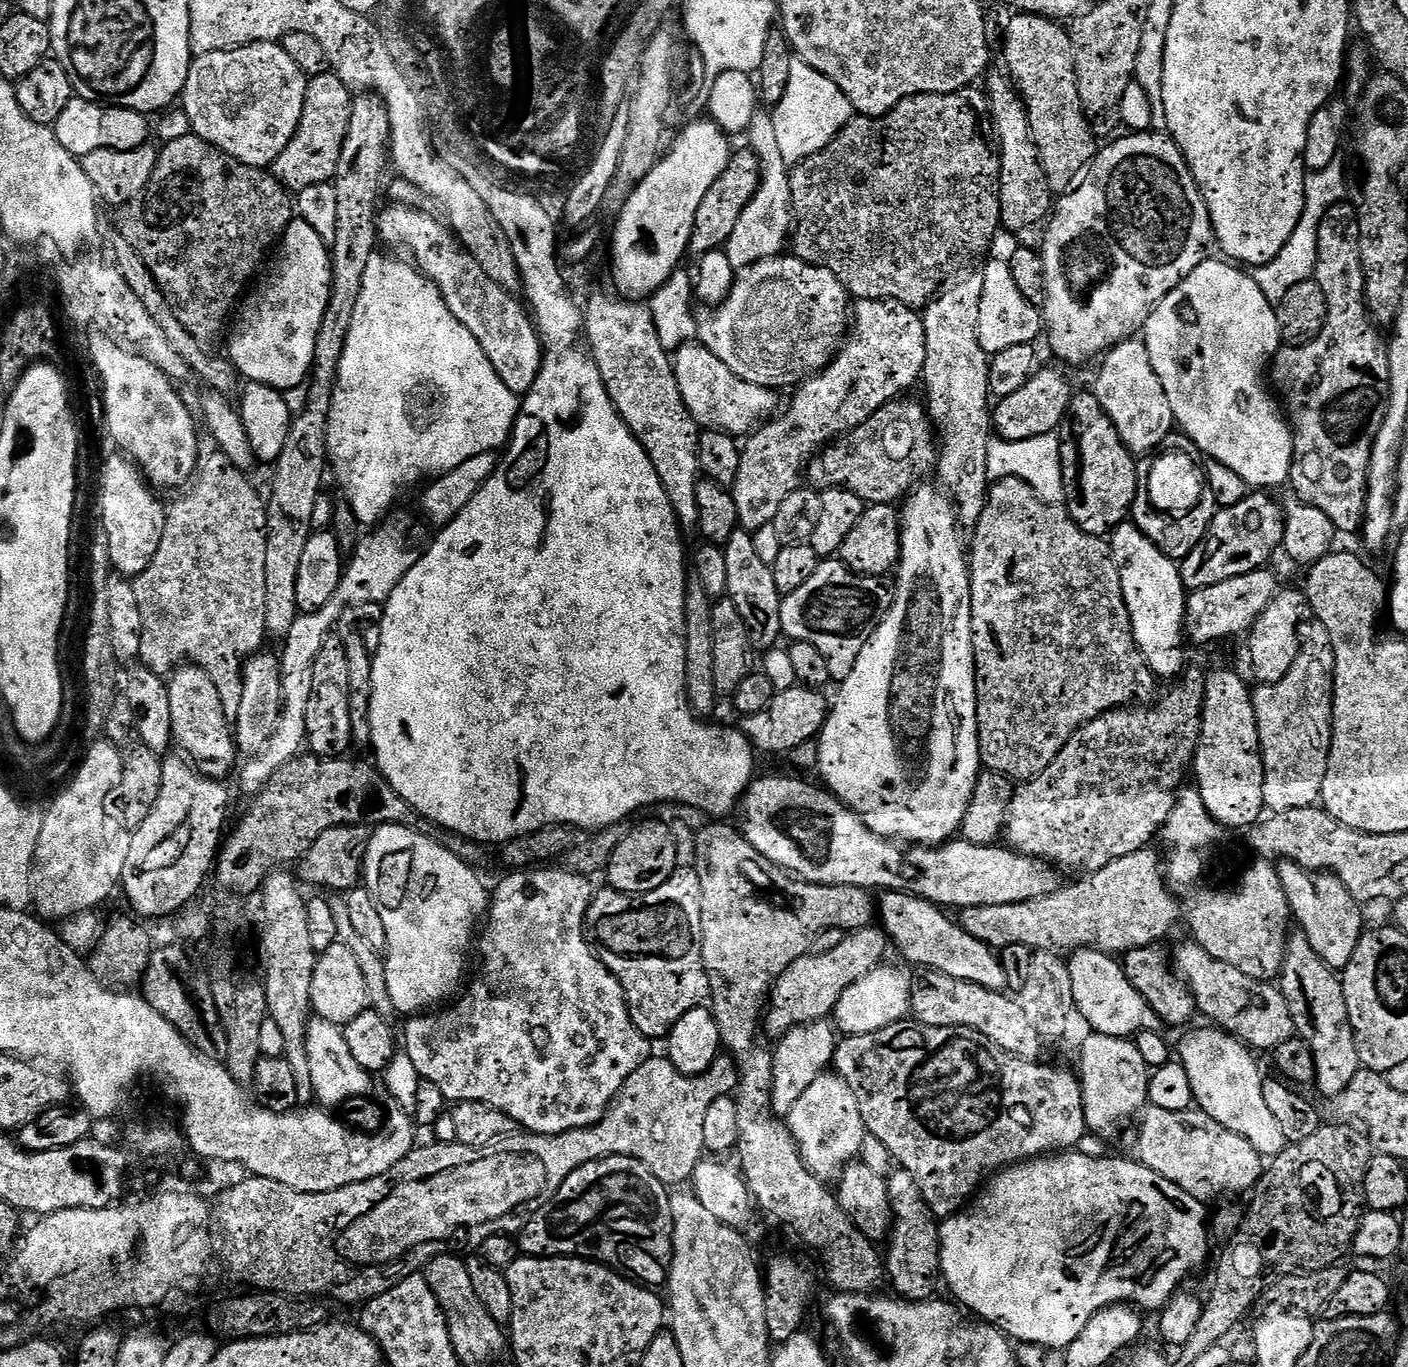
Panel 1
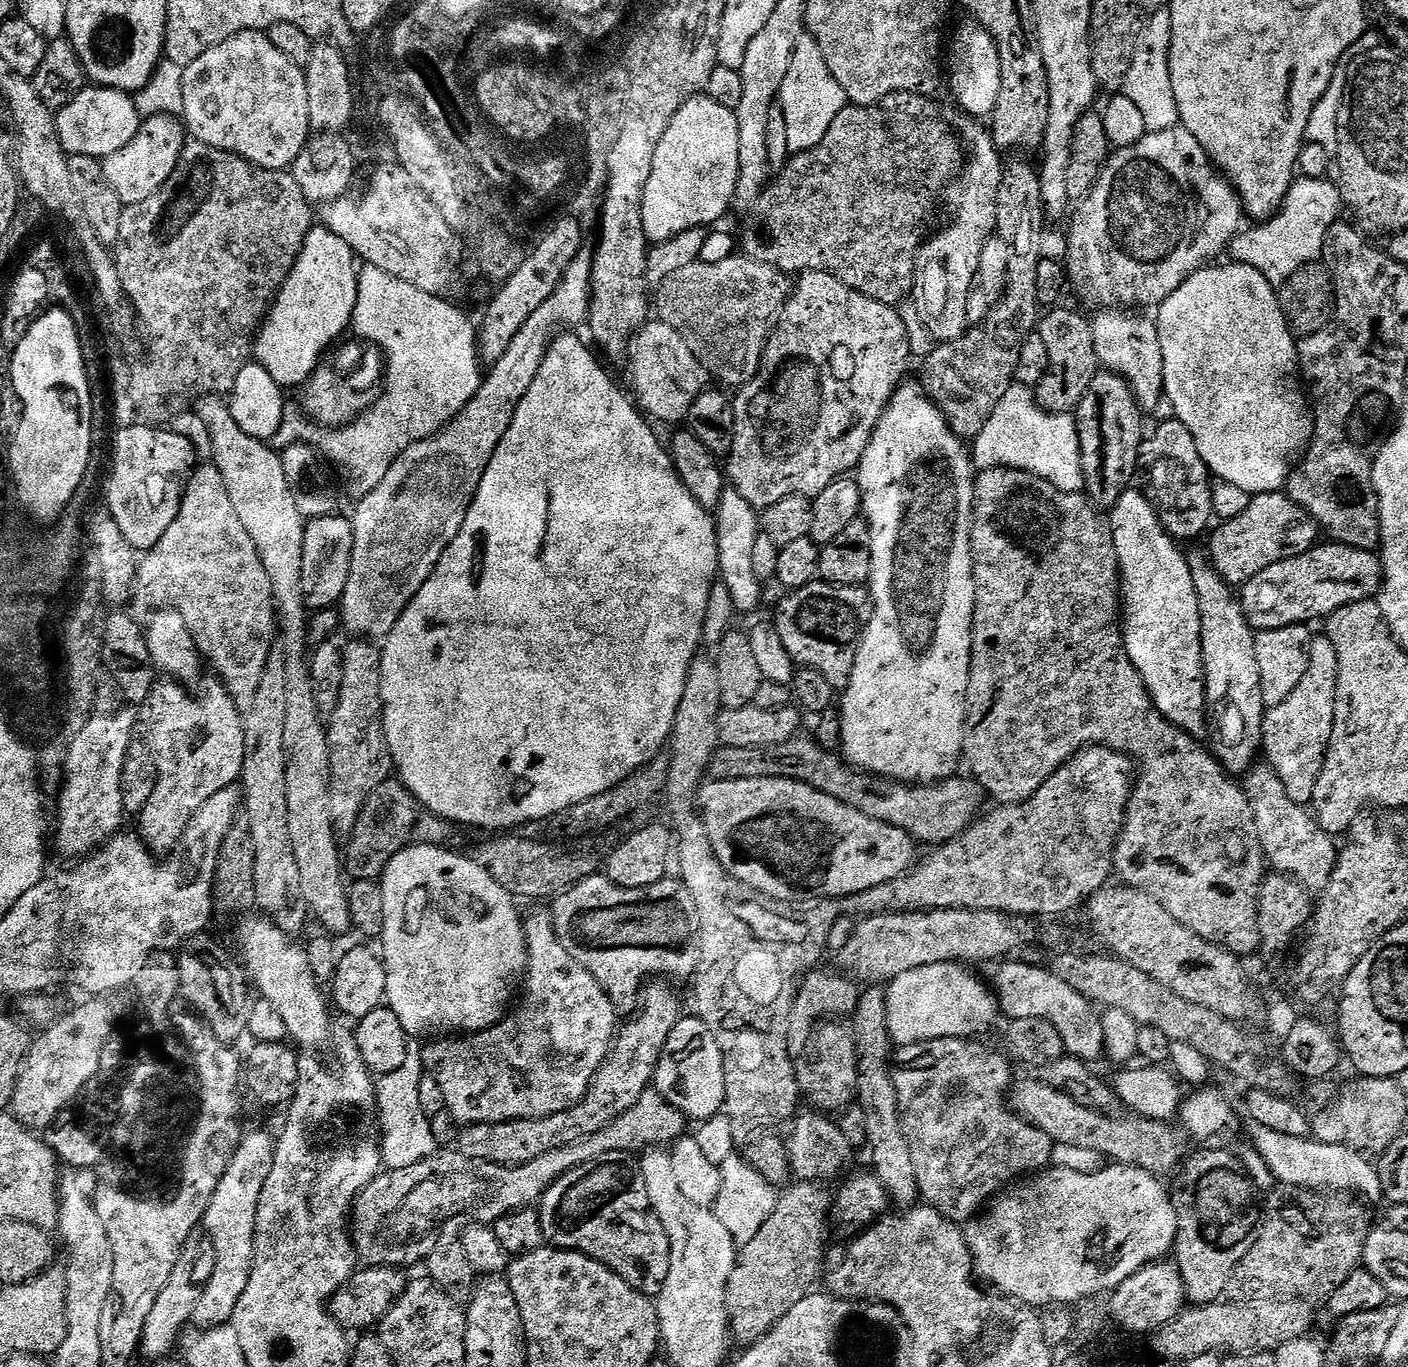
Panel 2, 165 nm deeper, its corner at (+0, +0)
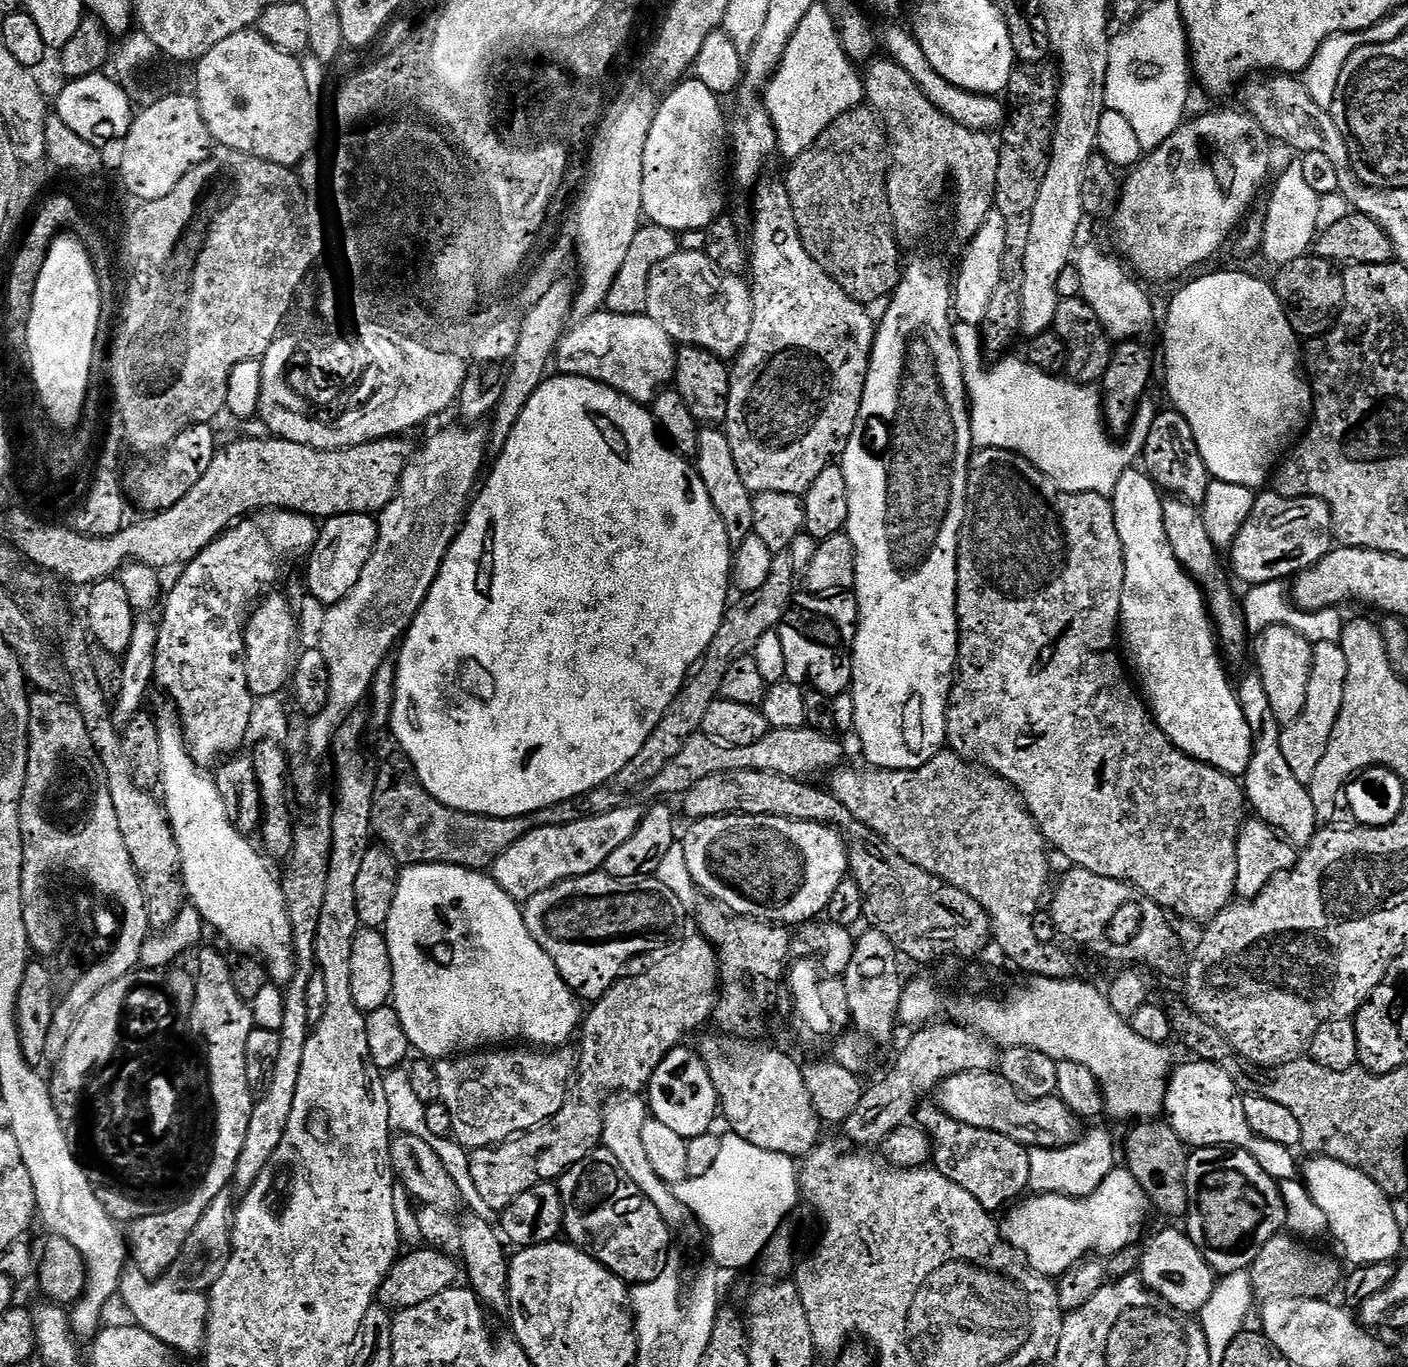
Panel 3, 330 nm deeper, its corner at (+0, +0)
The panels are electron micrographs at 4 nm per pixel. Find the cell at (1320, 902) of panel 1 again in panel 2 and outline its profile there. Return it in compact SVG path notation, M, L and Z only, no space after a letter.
M1260 762L1247 773L1242 787L1250 798L1250 806L1254 810L1254 826L1258 826L1258 842L1264 851L1264 859L1272 864L1277 873L1292 877L1299 884L1309 890L1323 890L1328 885L1330 874L1336 865L1338 844L1335 844L1333 833L1322 830L1322 826L1316 821L1315 815L1305 805L1294 802L1290 794L1286 794L1286 786L1282 786L1282 778L1273 770L1267 762Z

